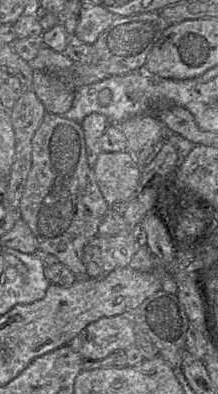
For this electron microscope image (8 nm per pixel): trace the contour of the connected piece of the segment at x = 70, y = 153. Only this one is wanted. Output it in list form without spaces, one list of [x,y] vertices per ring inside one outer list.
[[[46,112],[32,138],[32,165],[19,203],[21,219],[30,227],[37,242],[38,252],[56,256],[74,273],[76,279],[89,278],[83,263],[83,249],[98,235],[99,225],[109,208],[87,160],[81,123],[67,119],[63,115]]]

